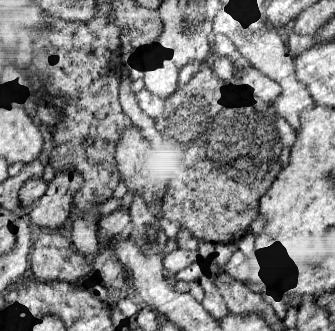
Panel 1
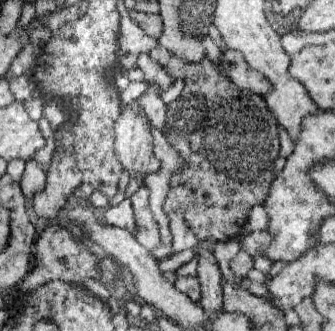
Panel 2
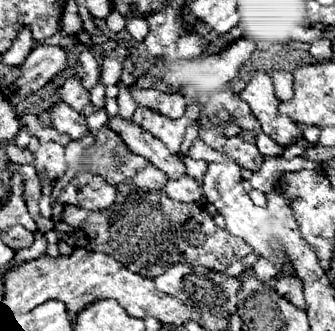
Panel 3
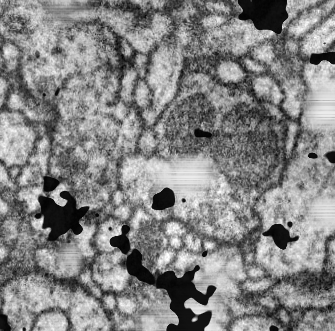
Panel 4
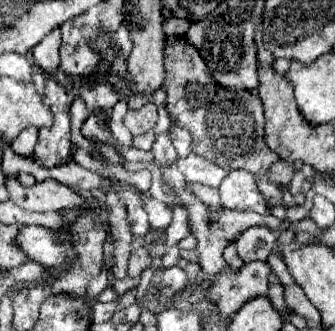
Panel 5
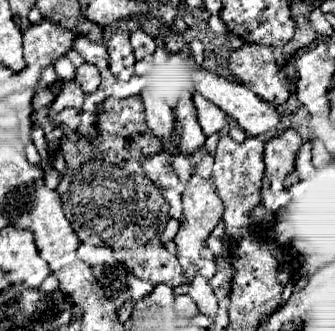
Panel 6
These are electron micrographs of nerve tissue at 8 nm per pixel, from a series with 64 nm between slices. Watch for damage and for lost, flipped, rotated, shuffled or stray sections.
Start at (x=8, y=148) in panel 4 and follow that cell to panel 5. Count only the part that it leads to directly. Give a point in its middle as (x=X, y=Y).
(x=0, y=105)

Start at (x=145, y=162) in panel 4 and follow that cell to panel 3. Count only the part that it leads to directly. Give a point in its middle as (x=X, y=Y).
(x=222, y=186)

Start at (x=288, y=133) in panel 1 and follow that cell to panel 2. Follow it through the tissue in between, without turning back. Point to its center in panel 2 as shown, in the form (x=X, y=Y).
(x=288, y=145)

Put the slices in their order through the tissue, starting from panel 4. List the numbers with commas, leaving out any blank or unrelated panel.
4, 1, 2, 6, 3, 5

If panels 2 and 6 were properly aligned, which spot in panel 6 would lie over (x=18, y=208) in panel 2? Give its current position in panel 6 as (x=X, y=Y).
(x=315, y=117)

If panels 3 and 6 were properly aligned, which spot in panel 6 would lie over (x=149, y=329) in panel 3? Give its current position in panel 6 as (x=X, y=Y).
(x=48, y=279)

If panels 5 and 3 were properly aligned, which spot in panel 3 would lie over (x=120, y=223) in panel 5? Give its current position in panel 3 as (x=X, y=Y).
(x=164, y=91)

